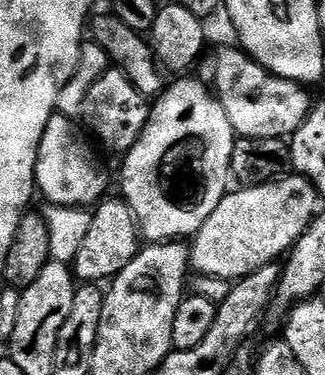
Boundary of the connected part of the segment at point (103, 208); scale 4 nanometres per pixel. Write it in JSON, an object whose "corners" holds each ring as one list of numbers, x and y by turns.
{"corners":[[103,199,94,206,89,223,89,235,81,243,73,262,73,276,79,283,107,283,117,276,138,255,141,248,139,225,127,202]]}

